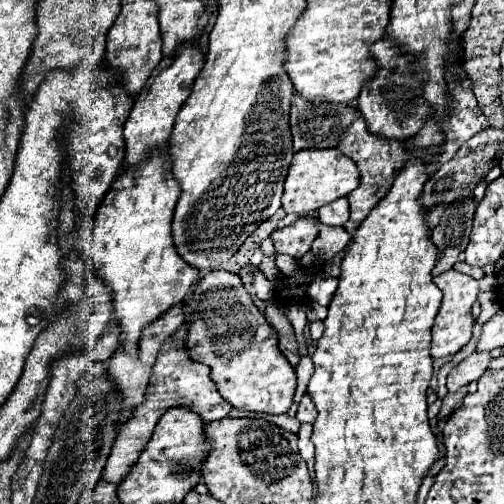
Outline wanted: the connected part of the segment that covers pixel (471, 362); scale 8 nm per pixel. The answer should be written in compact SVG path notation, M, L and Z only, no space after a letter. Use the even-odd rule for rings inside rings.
M474 352L468 358L464 358L450 374L448 374L448 392L458 392L472 380L478 380L490 366L492 356L490 352Z

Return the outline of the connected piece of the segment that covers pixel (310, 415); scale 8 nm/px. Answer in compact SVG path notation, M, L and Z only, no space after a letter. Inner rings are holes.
M304 394L304 398L300 400L296 418L298 418L298 422L308 422L308 424L312 424L316 420L316 406L308 394Z

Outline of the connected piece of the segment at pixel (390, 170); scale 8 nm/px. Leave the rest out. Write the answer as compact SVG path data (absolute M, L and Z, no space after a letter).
M358 110L354 114L354 122L348 126L348 130L338 140L338 148L342 154L346 154L348 158L352 158L356 162L358 172L360 172L360 186L346 196L350 202L350 220L344 224L344 228L348 232L354 232L356 226L368 216L372 206L388 192L394 172L400 170L400 164L404 162L404 148L402 148L400 140L372 134L366 126L366 120L360 116Z

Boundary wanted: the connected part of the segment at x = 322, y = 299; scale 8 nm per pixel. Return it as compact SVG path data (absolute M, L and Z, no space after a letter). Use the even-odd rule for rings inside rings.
M316 274L316 278L308 284L308 298L312 302L318 302L322 306L328 306L332 300L332 294L336 292L338 280L326 274Z

